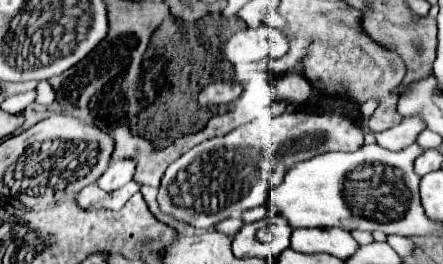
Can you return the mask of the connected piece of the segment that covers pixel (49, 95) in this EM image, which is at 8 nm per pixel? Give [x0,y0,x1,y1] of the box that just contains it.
[36,81,55,104]

